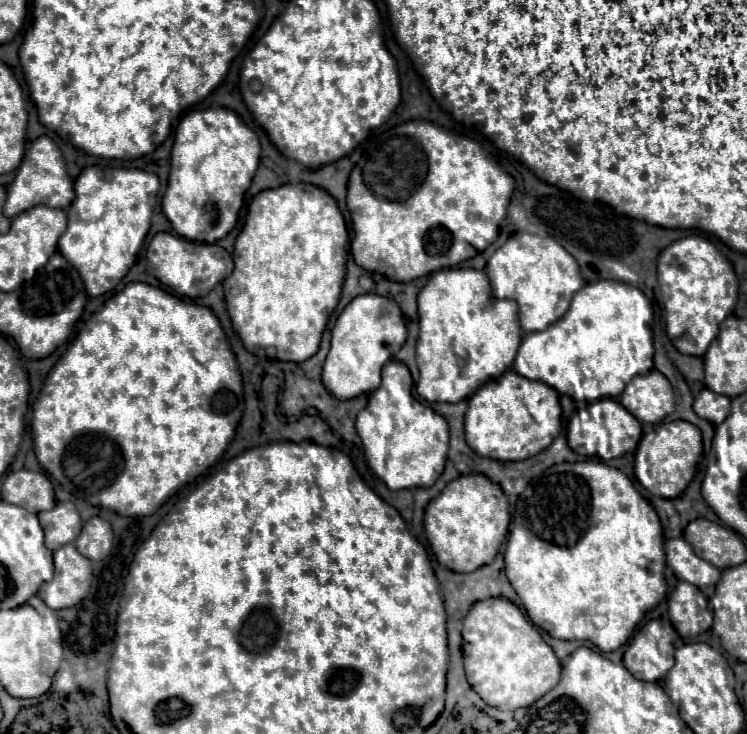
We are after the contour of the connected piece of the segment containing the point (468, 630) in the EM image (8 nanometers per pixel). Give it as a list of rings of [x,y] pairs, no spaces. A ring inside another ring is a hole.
[[[503,597],[477,601],[469,609],[463,621],[463,655],[465,655],[465,673],[471,687],[487,705],[503,711],[531,707],[537,699],[541,699],[541,695],[549,693],[559,683],[559,675],[561,675],[561,663],[555,657],[553,649],[539,635],[539,629],[527,621],[527,617],[521,613],[521,609],[515,603]]]

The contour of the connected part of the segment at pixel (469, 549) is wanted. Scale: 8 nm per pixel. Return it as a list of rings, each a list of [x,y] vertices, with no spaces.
[[[461,475],[455,481],[451,481],[439,497],[435,497],[433,501],[429,501],[427,509],[425,509],[425,533],[429,539],[429,545],[439,561],[439,565],[455,571],[455,573],[471,573],[487,563],[493,561],[493,557],[497,555],[507,529],[509,529],[509,503],[505,493],[501,491],[501,487],[497,483],[493,483],[489,477],[485,475]]]

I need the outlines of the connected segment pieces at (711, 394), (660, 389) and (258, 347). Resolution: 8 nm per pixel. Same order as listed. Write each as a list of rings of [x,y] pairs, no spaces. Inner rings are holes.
[[[703,389],[697,395],[697,399],[693,403],[693,409],[699,417],[707,419],[713,425],[719,425],[729,415],[729,405],[731,405],[729,397],[719,395],[715,391],[709,391],[709,389]]]
[[[653,369],[645,377],[635,377],[621,395],[621,405],[641,423],[661,423],[675,409],[671,383]]]
[[[309,183],[281,185],[261,191],[249,203],[245,225],[235,241],[235,269],[223,281],[227,313],[245,349],[259,357],[305,361],[319,349],[321,333],[337,307],[345,279],[347,227],[335,199]]]

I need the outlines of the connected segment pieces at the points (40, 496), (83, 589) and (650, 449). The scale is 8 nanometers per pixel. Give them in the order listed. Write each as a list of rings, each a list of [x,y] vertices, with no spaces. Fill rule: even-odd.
[[[11,471],[1,487],[1,499],[27,509],[29,513],[39,513],[55,507],[55,493],[49,477],[37,471]]]
[[[73,543],[57,549],[55,559],[55,577],[49,583],[43,583],[39,597],[51,609],[65,609],[77,605],[91,587],[91,561],[85,559]]]
[[[671,421],[655,425],[643,435],[635,455],[635,477],[653,495],[675,501],[695,475],[695,465],[701,457],[701,431],[687,421]]]

